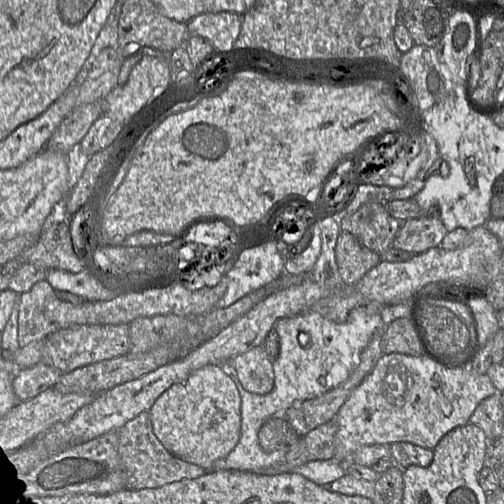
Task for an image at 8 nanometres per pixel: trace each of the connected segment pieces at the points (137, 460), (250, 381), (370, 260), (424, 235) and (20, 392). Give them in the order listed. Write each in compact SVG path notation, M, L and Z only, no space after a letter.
M149 411L141 412L117 430L118 454L126 482L125 490L158 488L184 479L195 479L210 471L171 454L154 434Z
M262 346L236 356L234 367L243 387L254 394L265 395L275 384L273 361Z
M341 231L335 248L336 262L343 282L356 284L368 271L381 262L376 252L368 249L351 233Z
M421 216L401 223L393 247L414 254L421 254L439 247L448 231L440 219Z
M42 361L27 368L19 368L13 374L13 391L18 401L28 400L54 387L62 374L60 370Z

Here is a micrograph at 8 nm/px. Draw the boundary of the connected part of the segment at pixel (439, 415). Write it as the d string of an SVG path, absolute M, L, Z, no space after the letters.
M383 354L372 371L353 390L334 418L338 429L333 459L349 461L350 455L362 446L390 445L395 442L409 442L433 450L448 432L469 423L471 415L481 401L496 392L497 389L487 374L478 374L469 367L445 367L424 354L421 356Z

